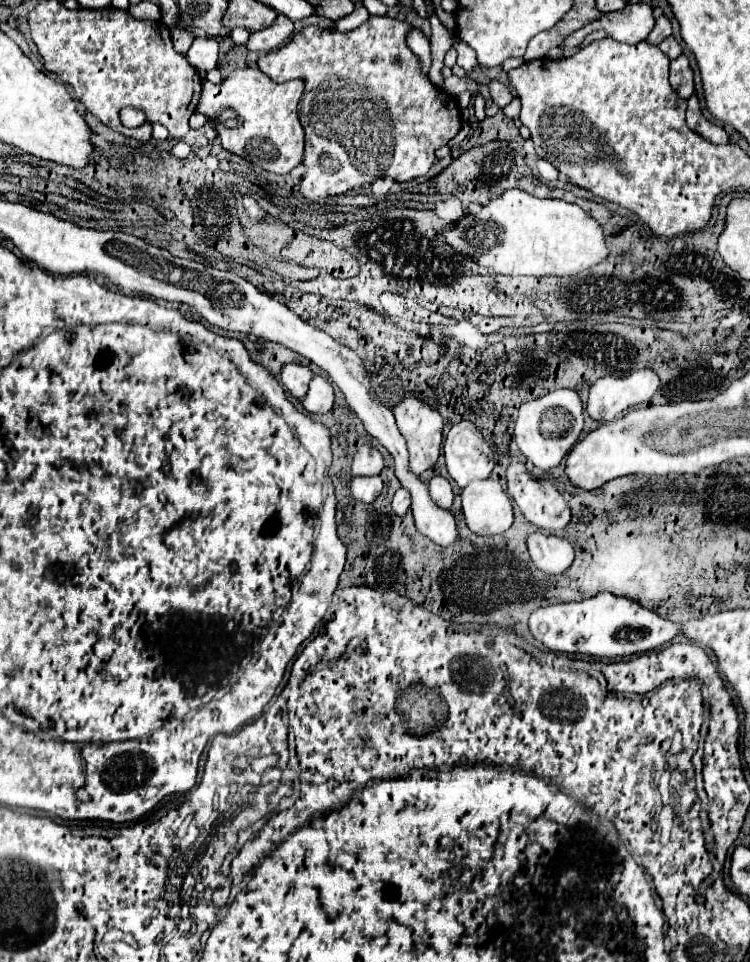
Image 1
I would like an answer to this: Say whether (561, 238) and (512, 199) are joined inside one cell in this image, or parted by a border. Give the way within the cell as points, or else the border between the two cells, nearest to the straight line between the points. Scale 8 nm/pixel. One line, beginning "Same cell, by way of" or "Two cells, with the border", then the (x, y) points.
Same cell, by way of (535, 222)

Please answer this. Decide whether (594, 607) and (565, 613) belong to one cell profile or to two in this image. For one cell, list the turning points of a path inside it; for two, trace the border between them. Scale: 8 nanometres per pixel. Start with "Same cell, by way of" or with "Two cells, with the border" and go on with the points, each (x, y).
Same cell, by way of (568, 609)

